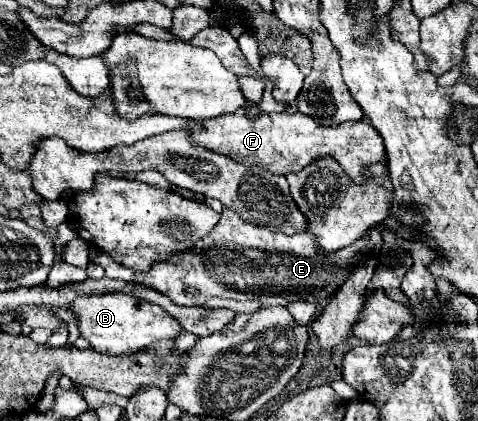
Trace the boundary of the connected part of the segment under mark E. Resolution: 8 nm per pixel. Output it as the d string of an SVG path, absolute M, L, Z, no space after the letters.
M224 207L220 223L212 229L208 239L204 239L204 245L192 247L178 257L172 257L168 263L154 263L146 273L136 273L116 263L108 253L100 253L94 263L104 267L108 277L152 287L170 297L176 305L202 307L210 297L236 301L256 297L264 307L274 307L288 305L298 299L320 301L332 297L342 287L346 275L358 265L358 261L344 265L344 259L362 259L370 253L372 247L364 239L358 239L350 247L342 247L332 255L320 255L314 235L272 233L244 221L236 211Z

